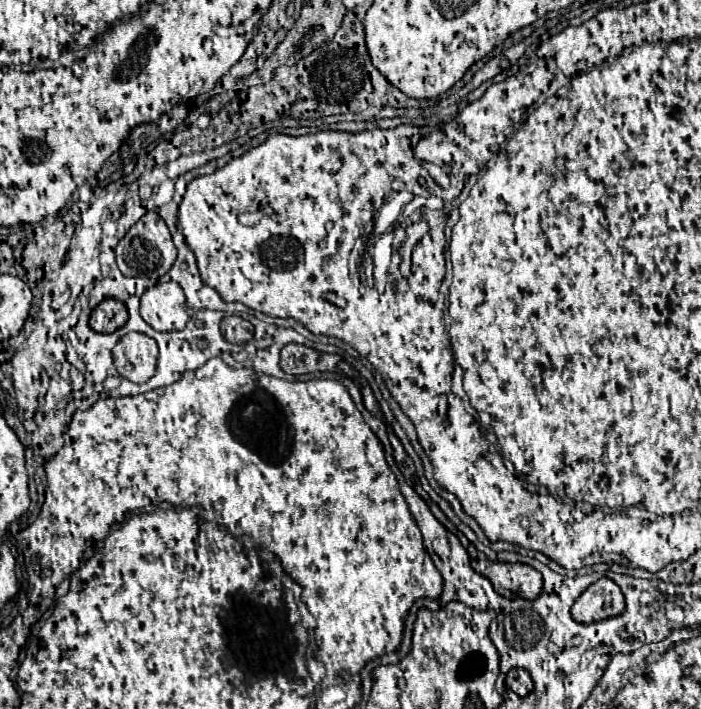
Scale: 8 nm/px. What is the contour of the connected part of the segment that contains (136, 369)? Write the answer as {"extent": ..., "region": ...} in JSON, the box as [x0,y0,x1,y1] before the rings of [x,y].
{"extent":[113,332,157,384],"region":[[[129,332],[113,348],[113,362],[123,378],[143,384],[155,374],[157,342],[141,332]]]}

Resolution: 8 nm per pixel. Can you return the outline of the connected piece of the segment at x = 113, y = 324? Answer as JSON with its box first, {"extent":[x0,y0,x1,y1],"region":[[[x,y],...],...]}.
{"extent":[89,298,127,334],"region":[[[113,298],[103,300],[91,312],[91,318],[89,318],[89,326],[101,334],[111,334],[117,328],[121,328],[125,322],[127,322],[127,308],[123,302]]]}

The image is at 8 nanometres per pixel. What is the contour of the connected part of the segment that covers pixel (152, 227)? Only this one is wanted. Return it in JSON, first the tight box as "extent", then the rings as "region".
{"extent":[115,212,177,280],"region":[[[149,212],[119,240],[119,244],[115,248],[115,256],[117,256],[117,266],[125,276],[129,276],[129,278],[145,276],[151,280],[159,280],[173,266],[173,262],[177,258],[177,248],[173,246],[169,228],[163,222],[163,218],[155,212]]]}

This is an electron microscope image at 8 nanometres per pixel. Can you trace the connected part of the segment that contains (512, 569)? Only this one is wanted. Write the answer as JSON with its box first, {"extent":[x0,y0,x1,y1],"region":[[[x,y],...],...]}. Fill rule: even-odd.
{"extent":[481,560,543,600],"region":[[[487,560],[481,568],[481,574],[485,574],[491,580],[495,592],[509,600],[535,600],[543,590],[541,574],[527,564],[505,564]]]}

